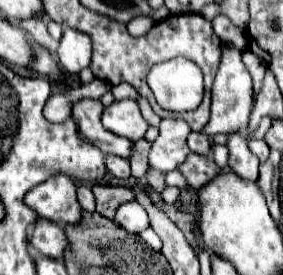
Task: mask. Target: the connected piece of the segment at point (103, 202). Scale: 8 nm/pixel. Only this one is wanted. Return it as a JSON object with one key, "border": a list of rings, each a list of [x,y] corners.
{"border":[[[94,184],[92,186],[94,198],[96,198],[96,212],[106,216],[106,218],[114,218],[116,206],[122,202],[130,202],[134,200],[132,190],[124,188],[124,186],[106,186],[106,184]]]}

